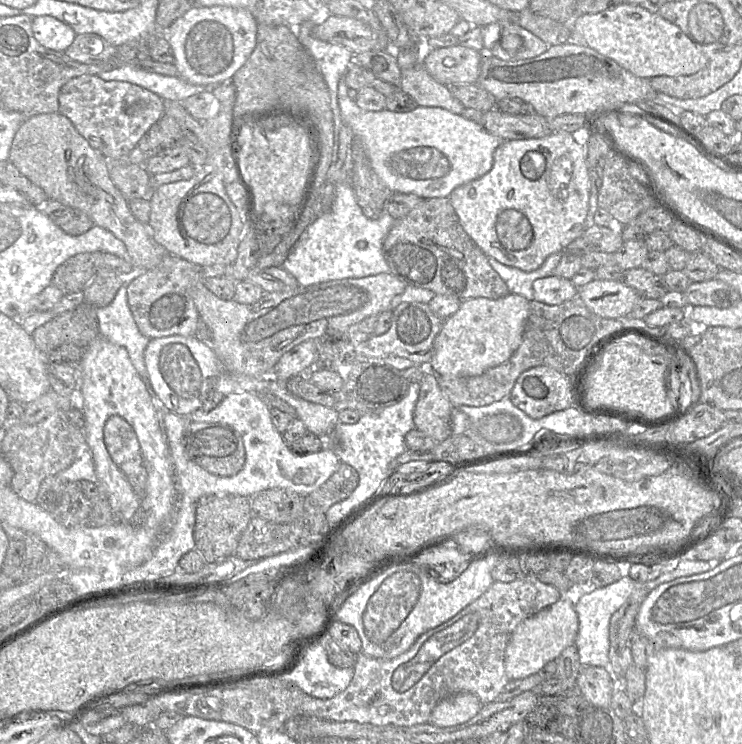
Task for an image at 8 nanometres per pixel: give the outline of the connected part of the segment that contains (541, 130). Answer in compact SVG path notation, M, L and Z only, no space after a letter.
M493 108L484 113L482 126L503 141L541 138L551 133L548 119L534 112L511 115Z

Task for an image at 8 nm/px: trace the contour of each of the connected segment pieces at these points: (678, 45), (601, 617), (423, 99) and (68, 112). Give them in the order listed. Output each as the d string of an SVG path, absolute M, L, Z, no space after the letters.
M622 3L595 14L575 16L573 34L577 40L641 78L692 75L707 64L703 52L677 25L636 4Z
M621 577L618 581L601 588L583 588L574 595L575 610L578 615L579 628L575 644L578 648L582 666L598 666L605 668L616 682L614 673L609 661L609 625L612 615L630 597L636 582L631 577Z
M421 63L411 69L401 70L400 90L412 97L418 106L440 107L459 115L465 109L462 103L453 96L450 87L434 79Z
M81 75L62 86L58 97L59 113L67 117L77 132L109 161L124 160L144 134L165 114L164 101L138 85L122 81L104 81L98 75Z

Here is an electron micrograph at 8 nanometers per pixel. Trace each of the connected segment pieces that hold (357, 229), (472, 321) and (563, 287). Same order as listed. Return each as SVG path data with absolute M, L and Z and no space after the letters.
M351 183L337 184L331 209L304 230L282 267L297 280L299 286L387 273L389 266L383 255L383 243L395 221L387 211L377 219L367 218Z
M511 293L498 299L463 300L459 309L444 320L433 343L428 369L443 377L470 377L506 362L521 344L529 303L525 297Z
M557 275L536 279L532 288L534 300L548 305L559 305L578 296L578 287L571 279Z

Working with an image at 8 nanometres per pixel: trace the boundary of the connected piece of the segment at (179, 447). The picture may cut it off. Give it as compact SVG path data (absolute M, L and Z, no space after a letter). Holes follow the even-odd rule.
M251 392L228 394L211 410L198 409L189 416L181 416L168 411L164 424L174 464L177 492L181 497L189 498L196 503L205 495L233 494L252 497L269 488L289 489L301 496L307 496L322 486L336 472L341 463L331 449L322 449L305 455L294 453L272 423L268 405L259 395ZM188 421L227 424L237 431L245 447L246 459L242 470L232 477L220 477L207 472L191 461L184 447L184 431Z

